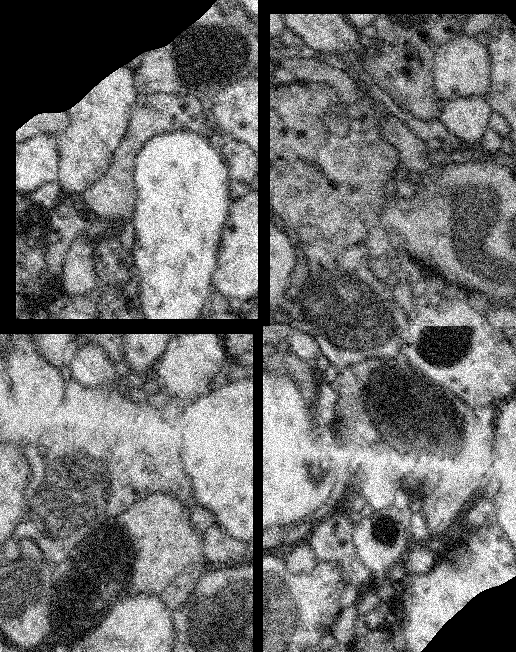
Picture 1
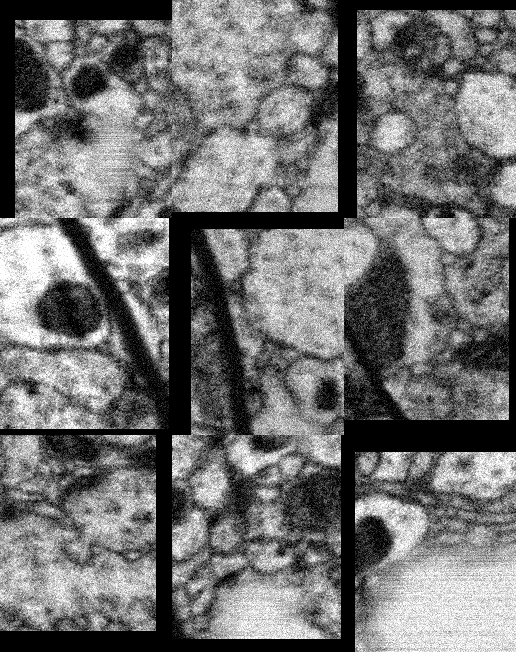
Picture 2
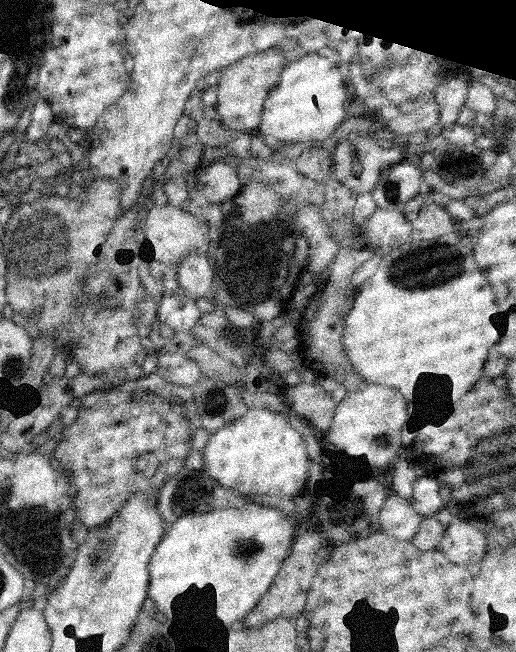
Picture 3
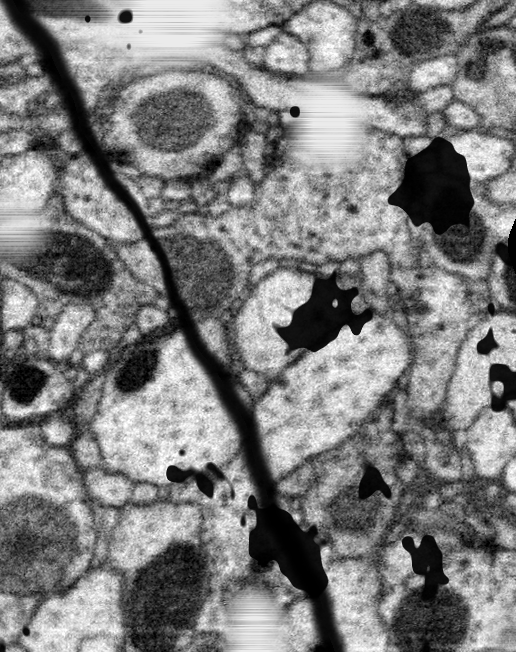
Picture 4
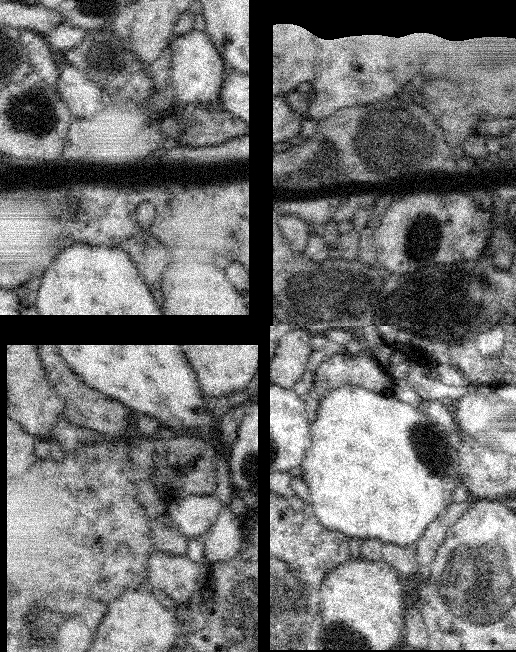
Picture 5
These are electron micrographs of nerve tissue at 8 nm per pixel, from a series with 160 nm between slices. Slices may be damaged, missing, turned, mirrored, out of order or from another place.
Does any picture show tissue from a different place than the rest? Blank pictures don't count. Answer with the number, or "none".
none

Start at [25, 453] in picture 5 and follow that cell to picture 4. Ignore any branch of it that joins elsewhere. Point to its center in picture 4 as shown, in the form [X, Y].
[493, 440]

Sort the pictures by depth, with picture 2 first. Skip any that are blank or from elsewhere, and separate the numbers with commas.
2, 3, 5, 1, 4

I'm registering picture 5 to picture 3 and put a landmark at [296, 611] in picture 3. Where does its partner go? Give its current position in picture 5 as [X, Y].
[77, 422]

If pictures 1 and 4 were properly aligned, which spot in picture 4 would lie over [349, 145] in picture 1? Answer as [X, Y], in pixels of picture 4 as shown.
[326, 170]

